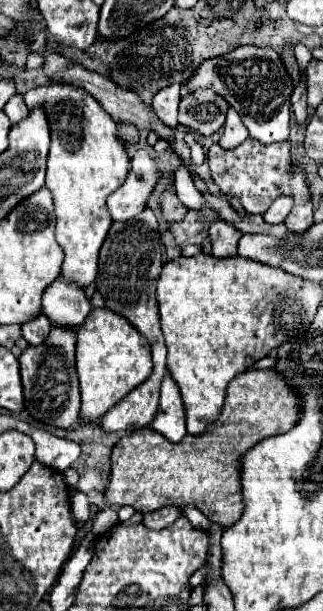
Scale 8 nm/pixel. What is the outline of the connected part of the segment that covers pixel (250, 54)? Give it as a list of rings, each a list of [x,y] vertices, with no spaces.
[[[243,45],[223,57],[207,59],[203,61],[203,65],[197,65],[195,71],[187,77],[185,85],[189,93],[195,93],[195,89],[209,89],[209,87],[215,93],[219,93],[239,113],[243,125],[249,131],[249,137],[255,137],[255,141],[263,145],[271,145],[275,141],[287,141],[293,83],[277,51],[269,47]]]

